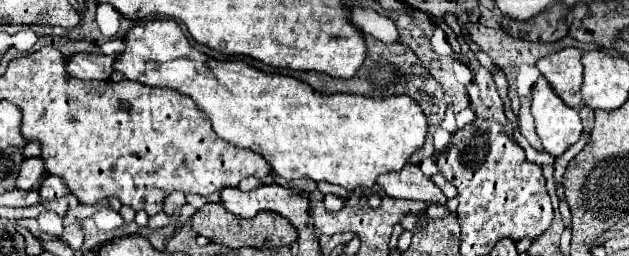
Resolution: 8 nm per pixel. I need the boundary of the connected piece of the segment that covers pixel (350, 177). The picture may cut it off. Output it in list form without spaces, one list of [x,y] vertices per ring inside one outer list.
[[[148,20],[146,24],[130,28],[124,36],[124,52],[116,56],[116,70],[122,72],[128,80],[138,80],[142,84],[158,88],[172,88],[184,96],[190,96],[212,122],[214,132],[220,134],[222,140],[268,156],[272,170],[288,180],[312,178],[316,182],[326,180],[338,184],[346,190],[354,190],[358,186],[370,188],[376,182],[378,174],[386,174],[392,170],[400,172],[408,158],[424,144],[428,130],[420,106],[410,96],[326,96],[292,76],[268,74],[240,60],[220,62],[190,46],[188,38],[174,20]]]

